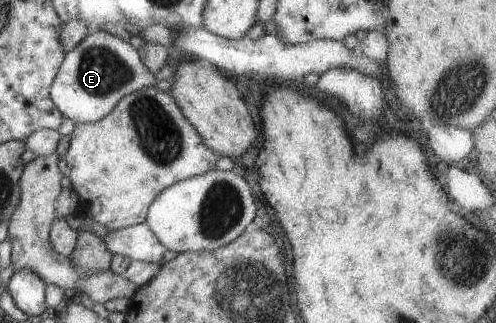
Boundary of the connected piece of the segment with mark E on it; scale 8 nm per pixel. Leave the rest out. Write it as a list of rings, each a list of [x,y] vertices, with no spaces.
[[[102,29],[88,32],[71,50],[64,53],[49,87],[55,108],[75,123],[90,123],[103,118],[129,93],[155,84],[156,78],[144,67],[135,48]]]

